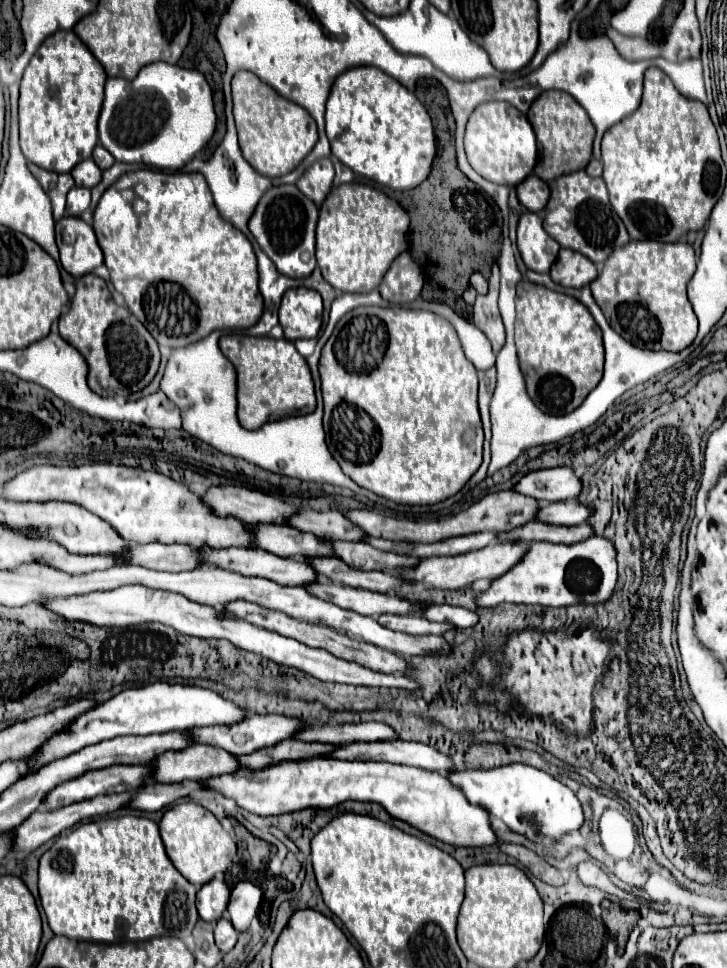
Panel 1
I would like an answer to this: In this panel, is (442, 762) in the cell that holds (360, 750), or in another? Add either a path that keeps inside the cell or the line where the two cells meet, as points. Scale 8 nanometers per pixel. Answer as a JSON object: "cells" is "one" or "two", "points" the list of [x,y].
{"cells":"one","points":[[401,756]]}

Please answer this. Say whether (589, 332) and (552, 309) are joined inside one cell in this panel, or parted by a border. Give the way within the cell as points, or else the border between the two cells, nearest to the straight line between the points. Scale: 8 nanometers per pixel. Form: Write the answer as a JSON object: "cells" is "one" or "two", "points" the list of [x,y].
{"cells":"one","points":[[587,337],[562,347],[556,337],[545,327]]}

